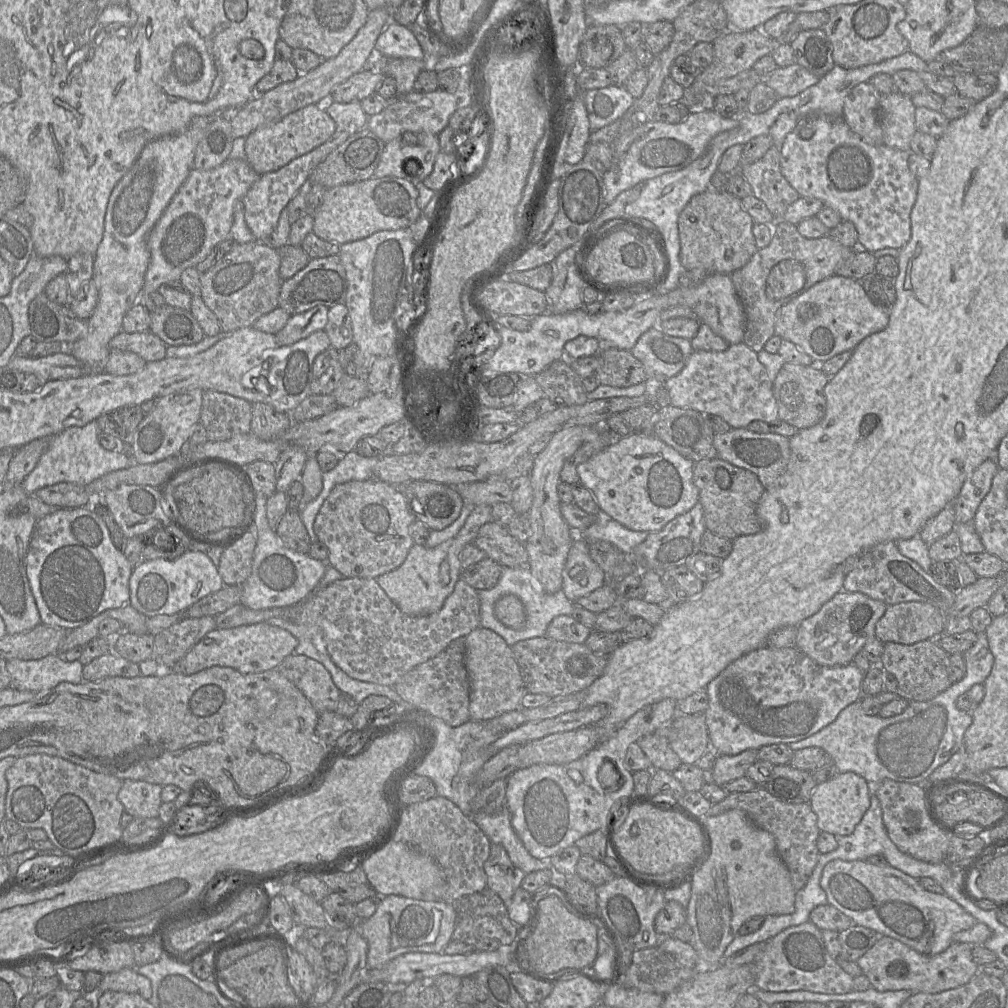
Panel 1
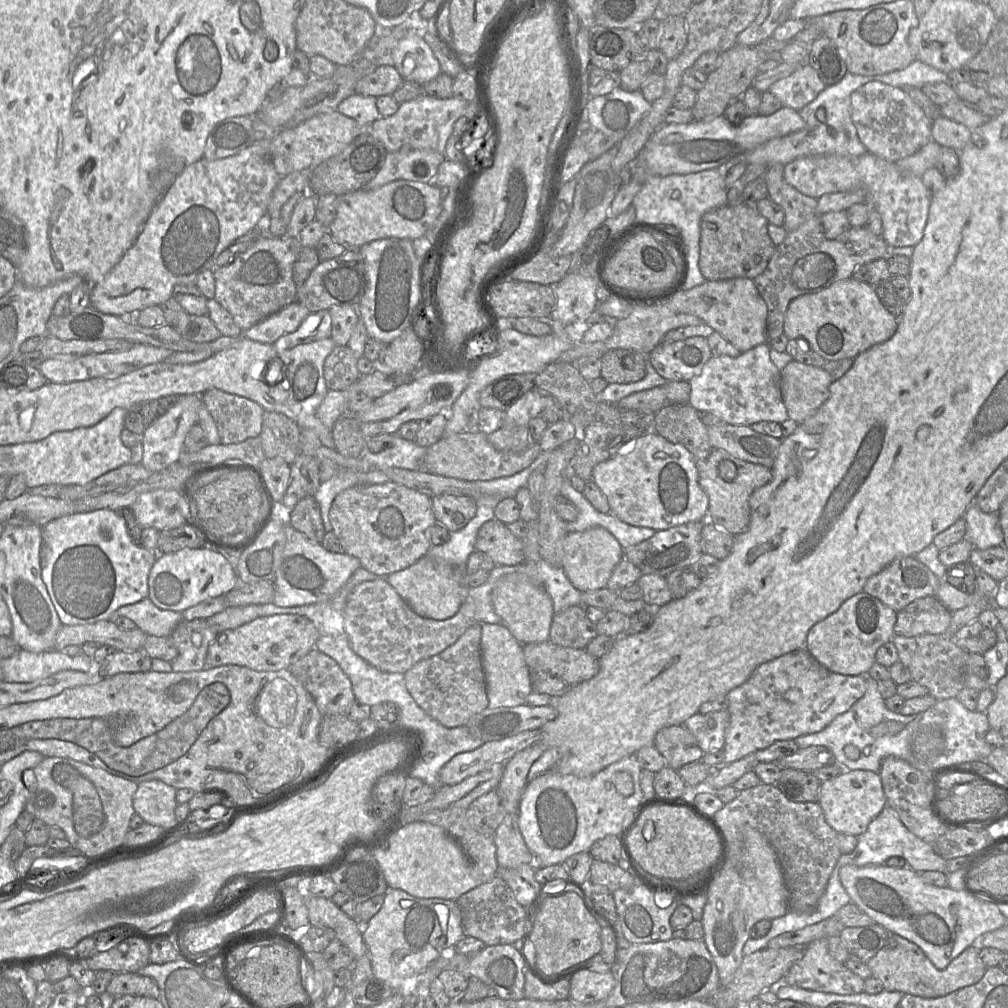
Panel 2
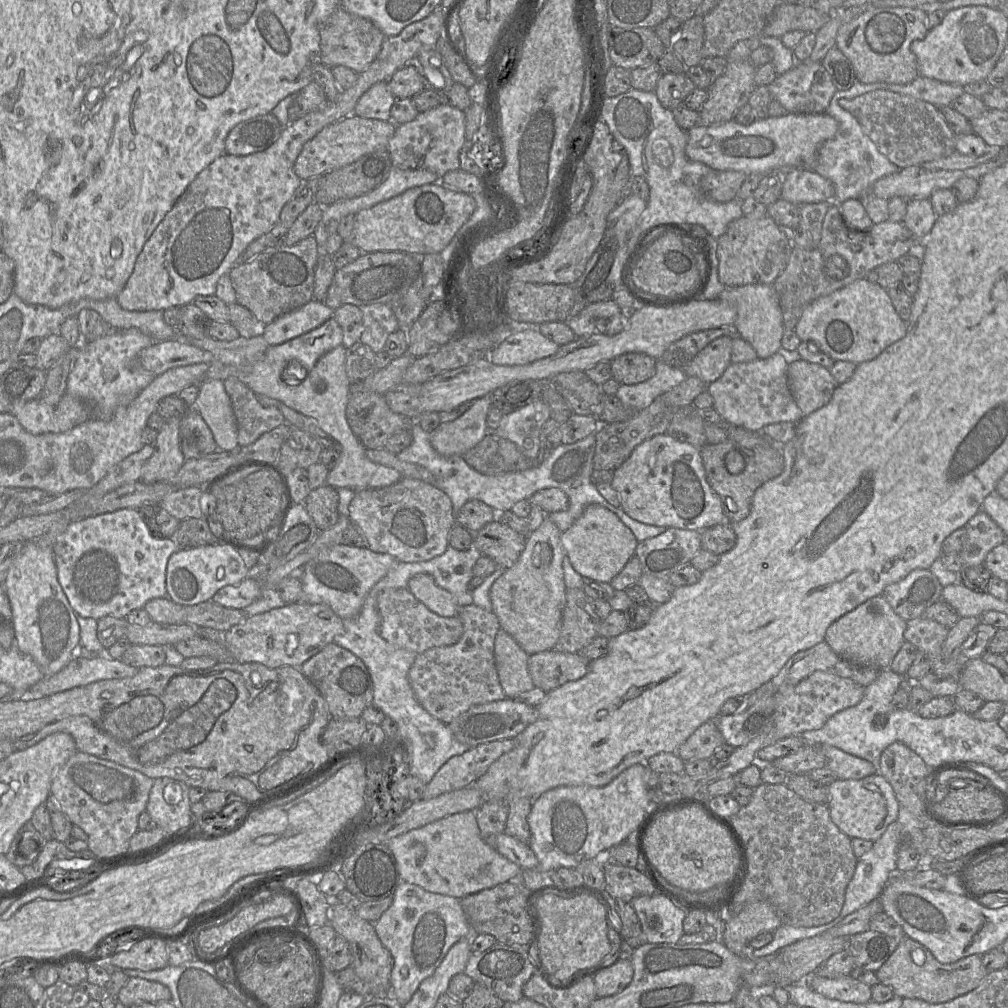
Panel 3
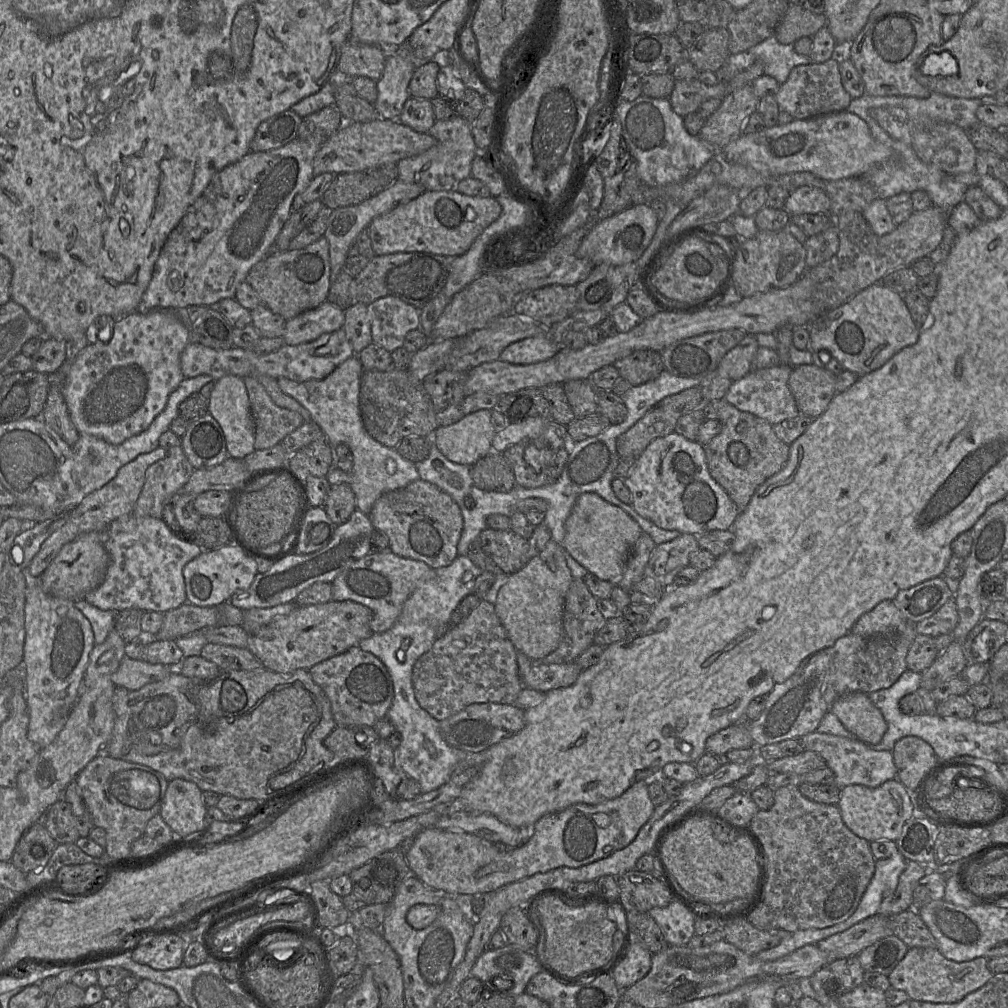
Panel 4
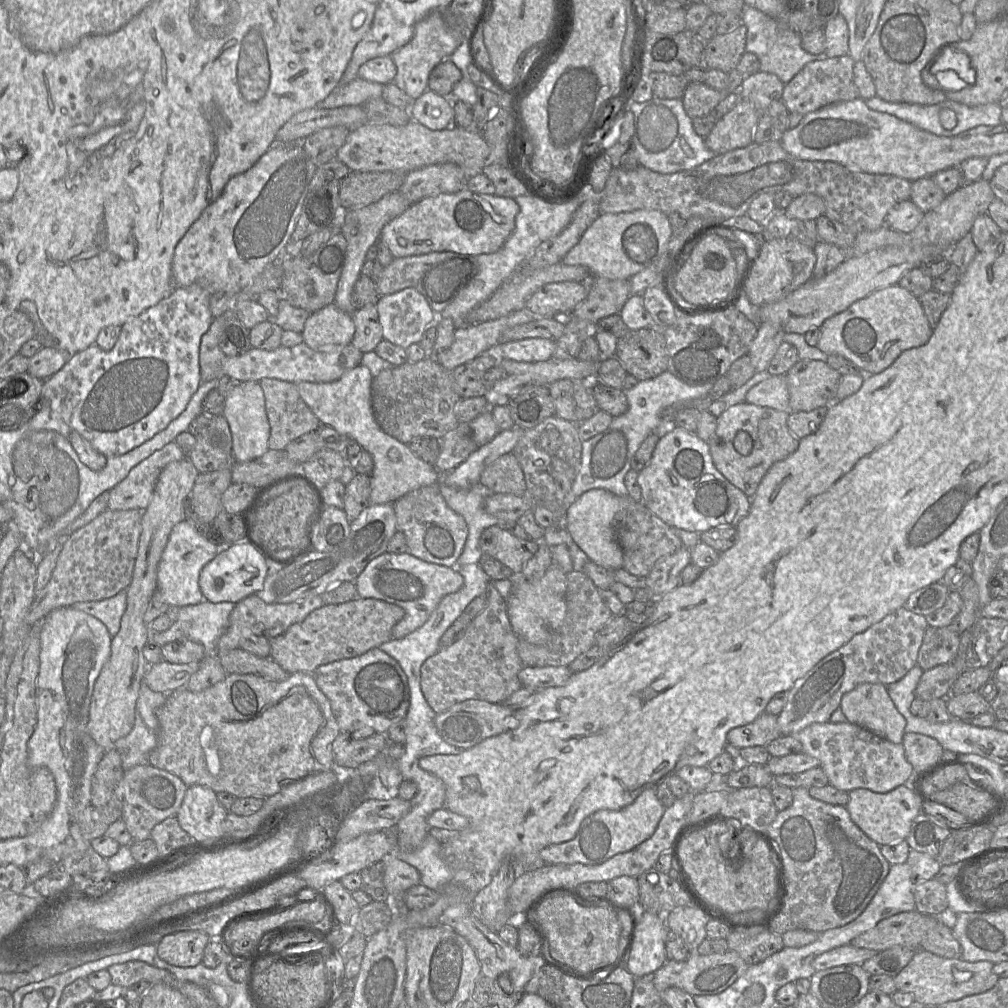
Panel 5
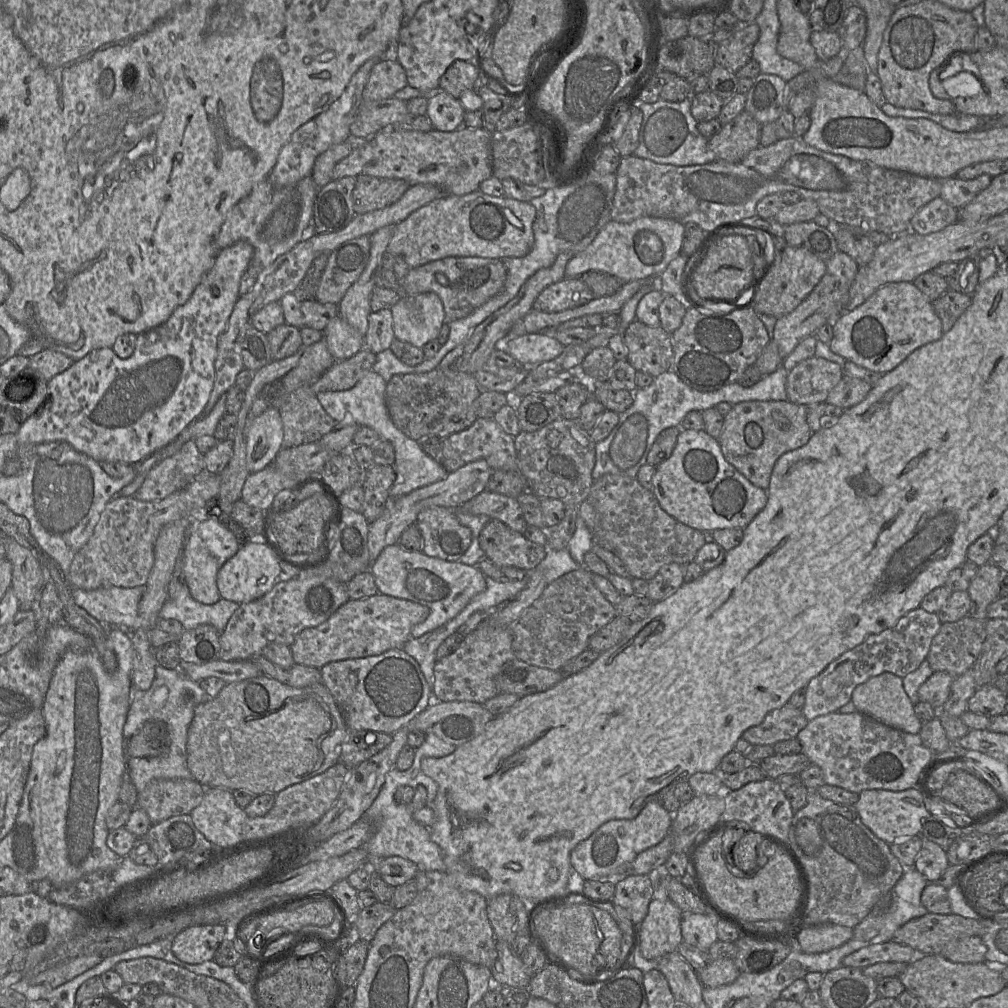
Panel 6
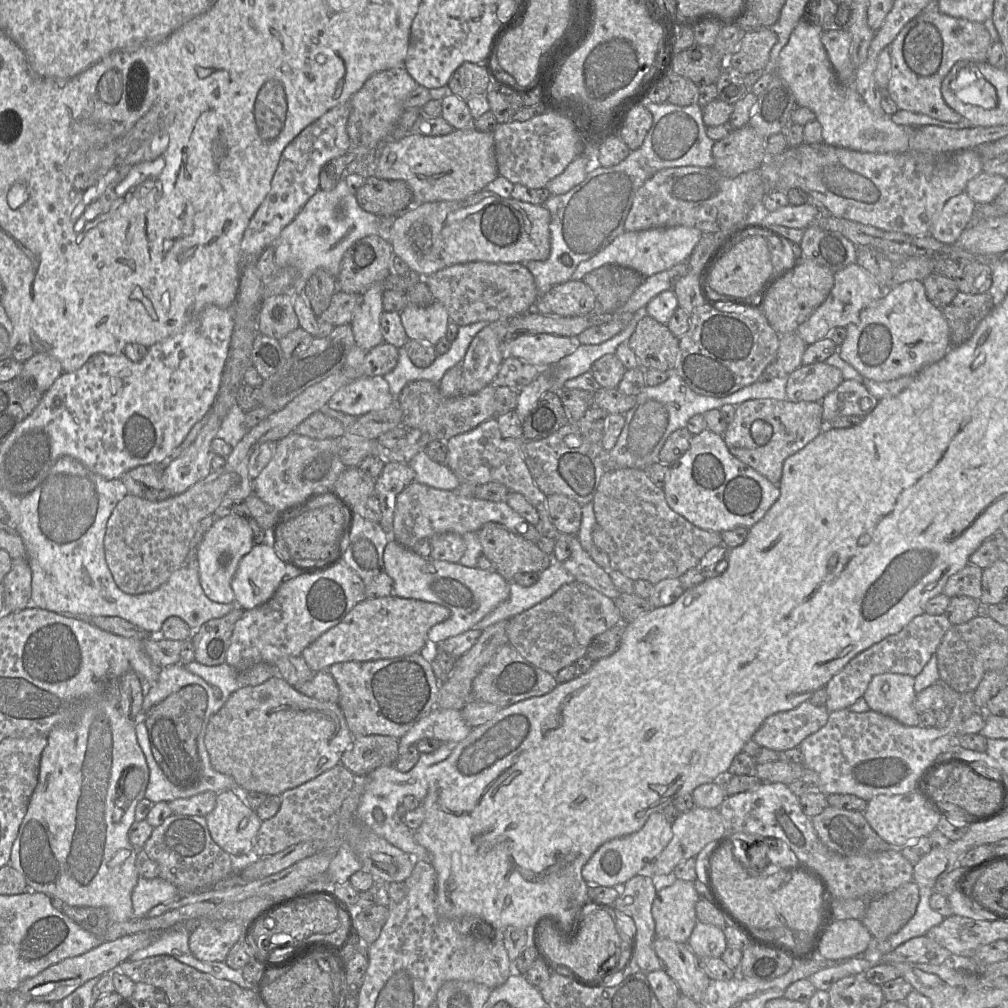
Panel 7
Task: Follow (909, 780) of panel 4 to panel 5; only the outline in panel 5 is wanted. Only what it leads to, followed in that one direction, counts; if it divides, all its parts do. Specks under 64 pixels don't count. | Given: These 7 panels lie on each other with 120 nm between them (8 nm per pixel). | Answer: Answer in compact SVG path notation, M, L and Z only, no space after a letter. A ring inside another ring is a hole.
M905 733L901 744L915 774L944 757L938 741L923 734Z

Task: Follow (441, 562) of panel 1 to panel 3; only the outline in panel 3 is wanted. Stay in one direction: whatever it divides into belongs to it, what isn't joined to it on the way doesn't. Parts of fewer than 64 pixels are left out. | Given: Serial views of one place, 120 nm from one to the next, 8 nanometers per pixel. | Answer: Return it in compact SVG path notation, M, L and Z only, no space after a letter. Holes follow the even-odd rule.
M417 574L409 582L407 589L430 611L442 617L458 616L460 607L456 598L439 587L428 574Z

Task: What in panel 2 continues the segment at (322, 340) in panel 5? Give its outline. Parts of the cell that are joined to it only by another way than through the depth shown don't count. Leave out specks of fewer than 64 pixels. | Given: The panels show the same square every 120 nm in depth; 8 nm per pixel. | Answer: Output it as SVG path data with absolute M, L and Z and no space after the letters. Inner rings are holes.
M295 301L275 314L250 327L244 337L256 342L274 344L280 337L295 332L310 311Z

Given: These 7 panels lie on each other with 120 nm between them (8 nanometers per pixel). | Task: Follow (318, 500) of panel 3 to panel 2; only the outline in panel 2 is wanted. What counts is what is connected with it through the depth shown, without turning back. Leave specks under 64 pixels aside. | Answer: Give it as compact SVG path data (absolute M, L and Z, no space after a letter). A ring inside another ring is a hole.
M310 495L289 511L289 524L312 542L321 543L326 534L319 505Z

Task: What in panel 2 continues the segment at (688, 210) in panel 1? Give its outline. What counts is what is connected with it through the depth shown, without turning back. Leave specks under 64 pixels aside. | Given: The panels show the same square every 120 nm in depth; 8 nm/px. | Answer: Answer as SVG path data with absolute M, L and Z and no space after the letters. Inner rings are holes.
M728 204L706 212L700 223L698 266L706 280L726 280L732 278L754 279L767 267L774 252L775 244L768 235L768 221L752 205Z

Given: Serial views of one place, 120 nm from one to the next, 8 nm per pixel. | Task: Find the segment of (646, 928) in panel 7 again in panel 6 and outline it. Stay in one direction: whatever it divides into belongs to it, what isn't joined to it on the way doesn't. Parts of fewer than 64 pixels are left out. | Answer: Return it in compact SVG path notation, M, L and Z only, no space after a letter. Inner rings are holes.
M631 875L615 884L615 893L611 899L635 922L639 932L653 894L654 888L648 875Z

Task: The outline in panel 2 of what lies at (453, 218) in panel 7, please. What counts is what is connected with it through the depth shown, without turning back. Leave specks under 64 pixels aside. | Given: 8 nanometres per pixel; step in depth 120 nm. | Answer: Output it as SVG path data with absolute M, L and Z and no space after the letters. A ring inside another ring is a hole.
M397 180L374 190L360 189L337 199L336 215L328 226L332 238L349 249L386 238L413 241L429 231L441 213L441 188L415 181Z

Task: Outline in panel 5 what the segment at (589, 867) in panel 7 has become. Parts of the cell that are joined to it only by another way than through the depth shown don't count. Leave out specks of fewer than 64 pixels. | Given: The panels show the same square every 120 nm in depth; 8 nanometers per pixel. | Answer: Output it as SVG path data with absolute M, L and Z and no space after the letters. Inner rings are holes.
M655 788L645 789L631 804L620 810L598 810L586 817L574 838L560 844L546 846L540 857L547 865L598 865L613 856L632 850L655 832L665 807L658 801Z

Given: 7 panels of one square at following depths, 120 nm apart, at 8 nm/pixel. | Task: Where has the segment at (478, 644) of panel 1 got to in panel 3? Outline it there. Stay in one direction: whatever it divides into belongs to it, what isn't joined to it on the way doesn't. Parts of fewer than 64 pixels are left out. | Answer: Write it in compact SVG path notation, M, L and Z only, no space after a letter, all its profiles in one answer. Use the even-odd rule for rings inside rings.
M502 628L495 638L494 659L499 682L506 698L516 699L521 693L534 688L528 670L529 655Z

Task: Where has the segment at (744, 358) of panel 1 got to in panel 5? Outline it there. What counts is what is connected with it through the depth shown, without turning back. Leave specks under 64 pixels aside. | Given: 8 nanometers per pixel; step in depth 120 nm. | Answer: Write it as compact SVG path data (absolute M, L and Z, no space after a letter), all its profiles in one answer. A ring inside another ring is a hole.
M774 375L752 387L746 394L745 403L768 407L777 411L791 412L785 375Z

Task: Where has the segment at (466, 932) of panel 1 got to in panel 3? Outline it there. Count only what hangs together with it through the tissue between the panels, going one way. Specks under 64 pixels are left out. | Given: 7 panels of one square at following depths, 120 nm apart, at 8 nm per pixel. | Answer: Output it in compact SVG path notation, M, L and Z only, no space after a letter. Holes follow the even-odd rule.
M508 881L460 900L473 934L492 935L498 943L529 946L533 934L525 907L526 890L519 882Z

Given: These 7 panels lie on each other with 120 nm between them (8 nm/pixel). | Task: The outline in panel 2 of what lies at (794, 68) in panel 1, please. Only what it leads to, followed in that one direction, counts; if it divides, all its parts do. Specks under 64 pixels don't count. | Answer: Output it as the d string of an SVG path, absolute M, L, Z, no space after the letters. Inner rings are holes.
M804 63L788 77L774 82L768 89L783 107L801 110L812 102L827 85L816 70Z

